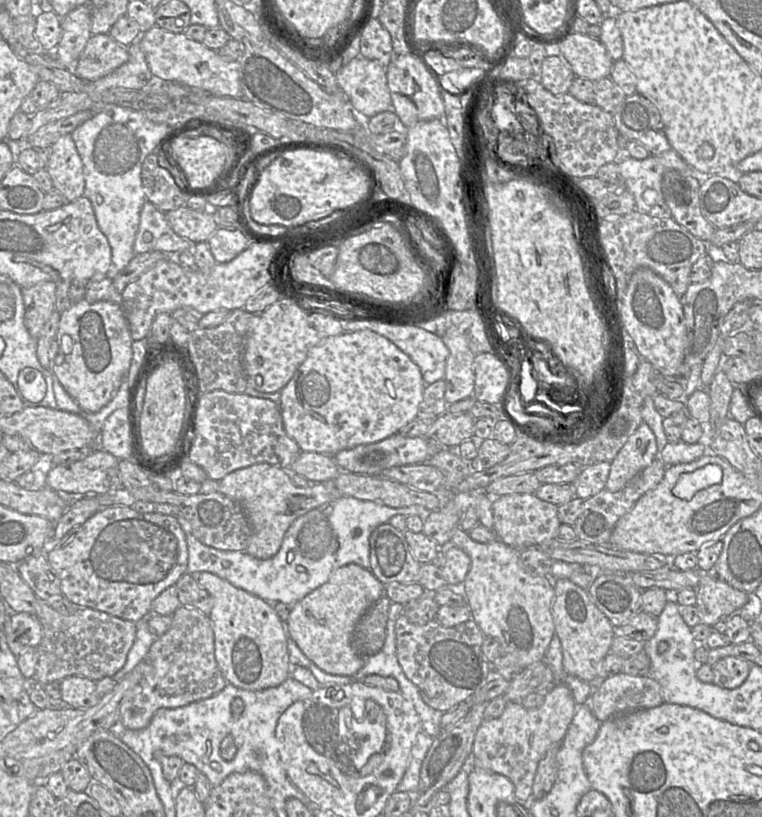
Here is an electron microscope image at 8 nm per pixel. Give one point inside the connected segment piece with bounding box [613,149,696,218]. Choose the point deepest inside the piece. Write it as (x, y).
(642, 178)

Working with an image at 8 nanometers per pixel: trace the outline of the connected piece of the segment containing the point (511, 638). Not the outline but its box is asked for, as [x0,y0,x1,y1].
[451,527,555,668]

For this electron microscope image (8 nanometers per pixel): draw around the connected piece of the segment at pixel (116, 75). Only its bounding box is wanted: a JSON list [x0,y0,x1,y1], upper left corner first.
[94,40,153,90]

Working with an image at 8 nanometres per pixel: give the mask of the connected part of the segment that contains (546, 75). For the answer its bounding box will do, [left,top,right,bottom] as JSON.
[540,55,574,95]

